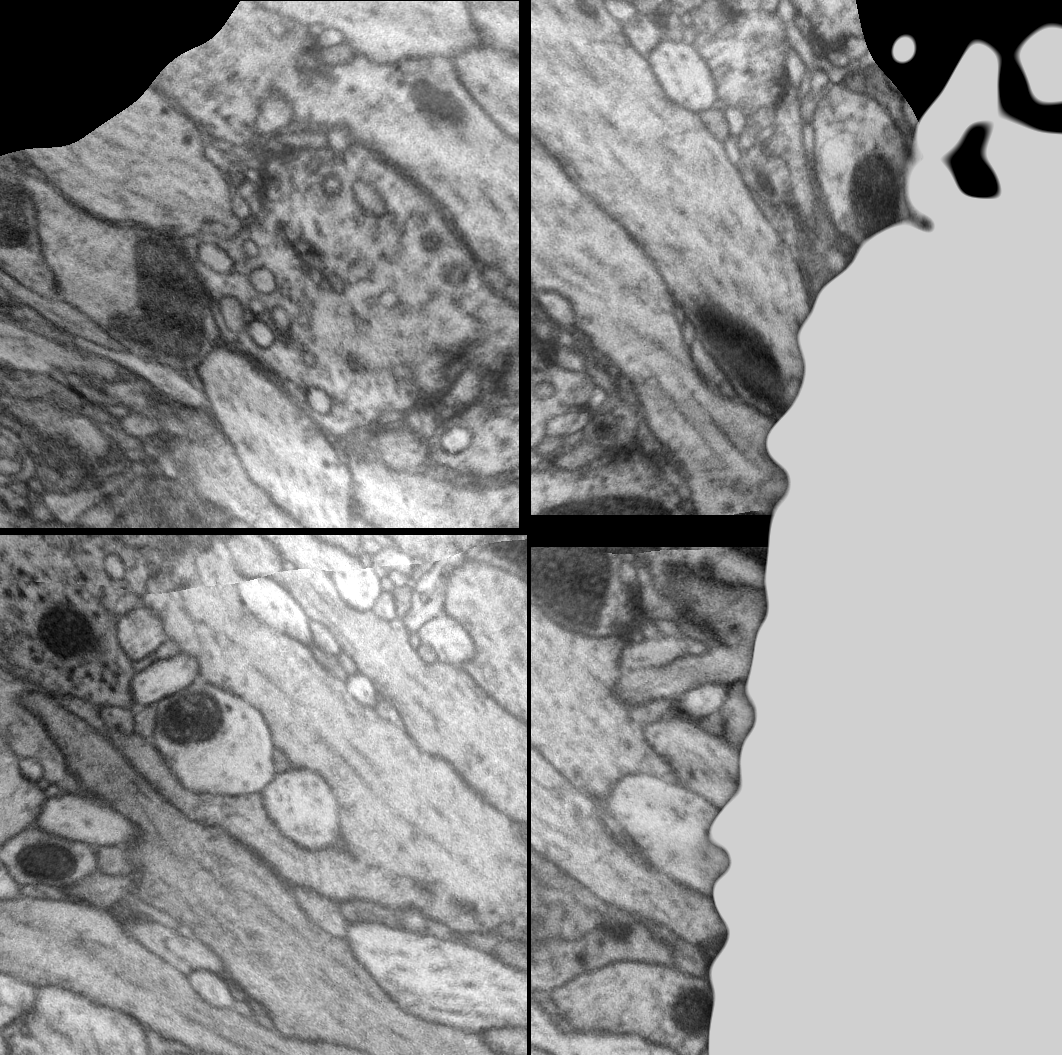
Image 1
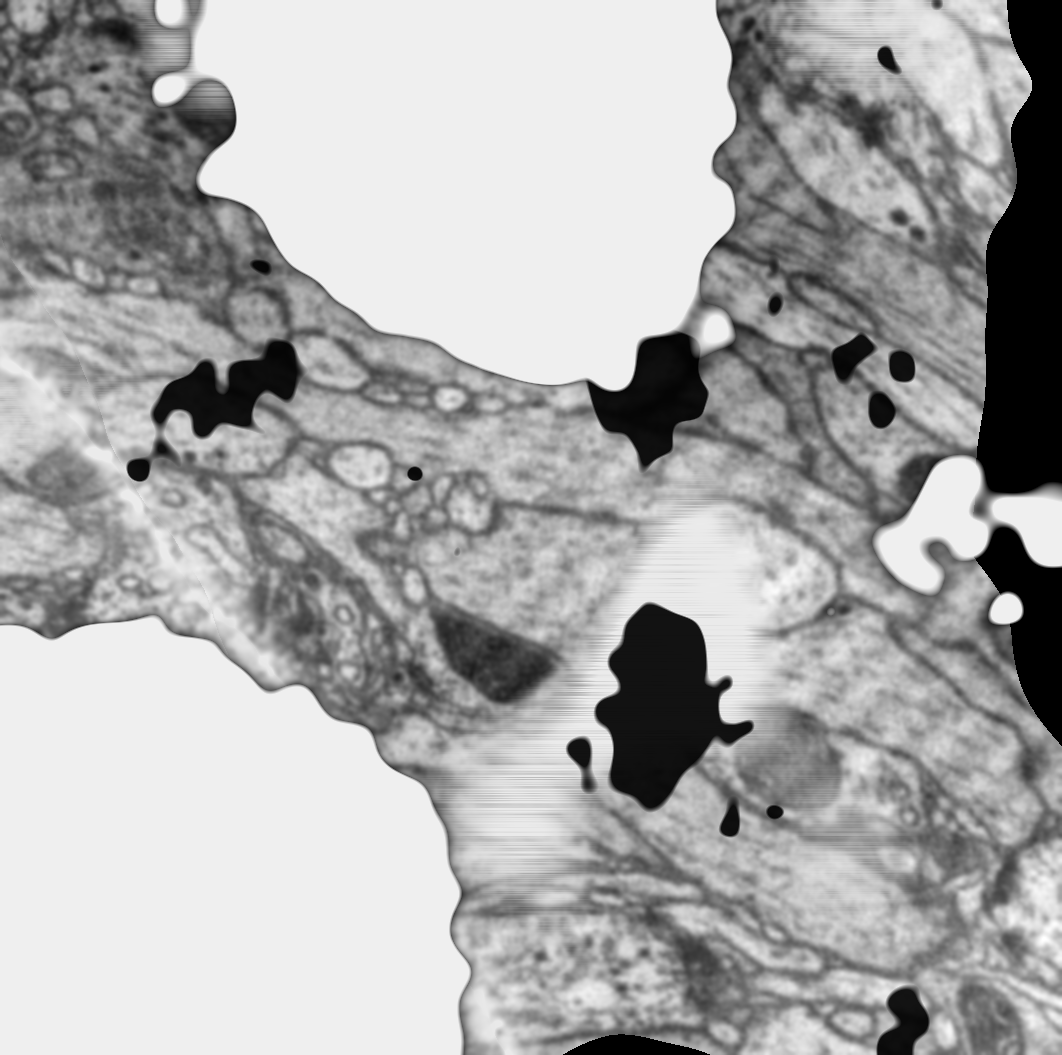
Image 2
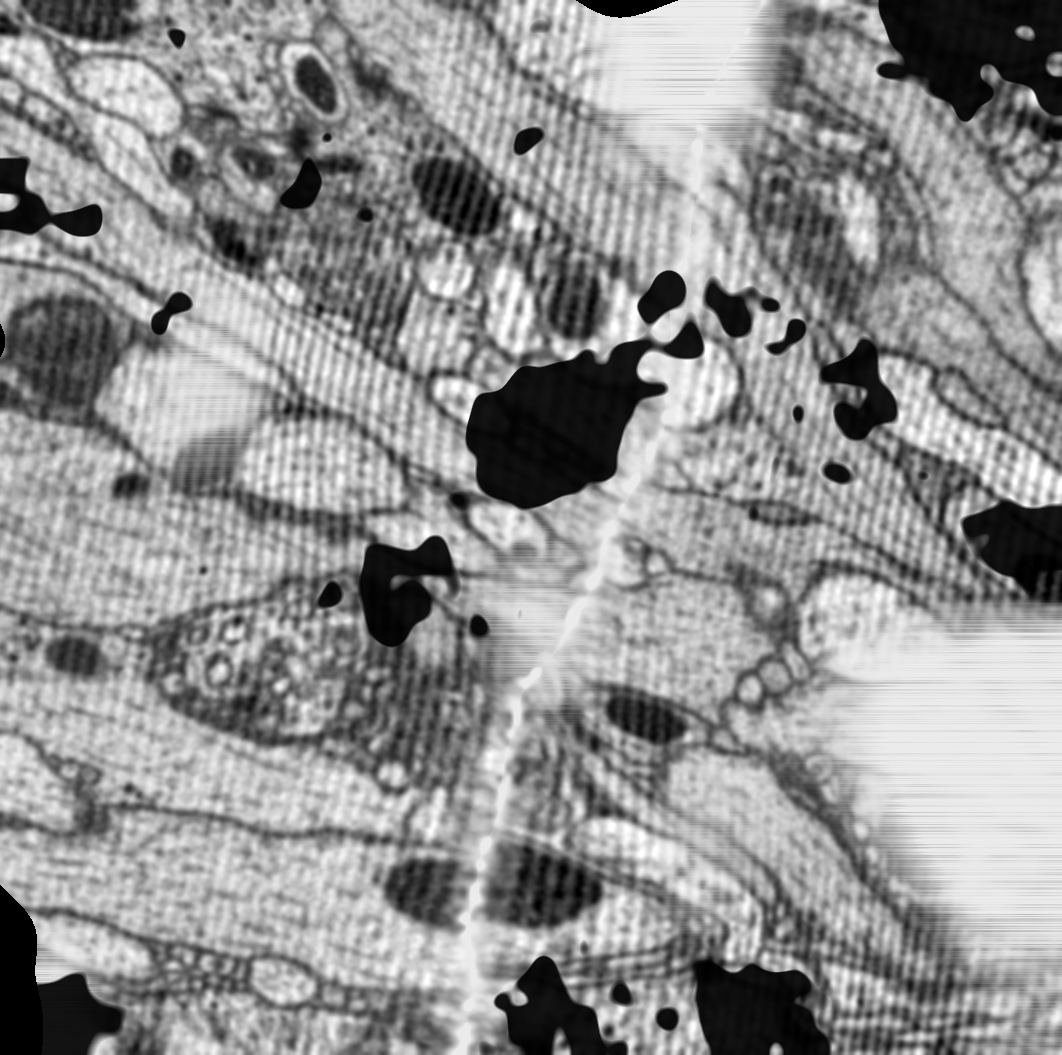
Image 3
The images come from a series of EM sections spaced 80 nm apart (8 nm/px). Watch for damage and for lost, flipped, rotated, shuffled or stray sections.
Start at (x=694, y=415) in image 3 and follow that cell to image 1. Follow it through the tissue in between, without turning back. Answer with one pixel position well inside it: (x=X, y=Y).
(x=303, y=806)

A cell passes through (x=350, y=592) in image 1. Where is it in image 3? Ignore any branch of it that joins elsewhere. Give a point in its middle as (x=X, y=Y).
(x=516, y=533)

